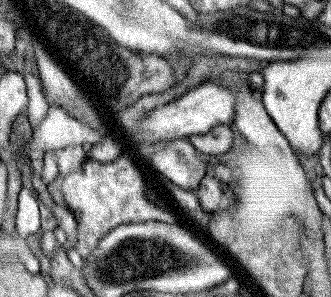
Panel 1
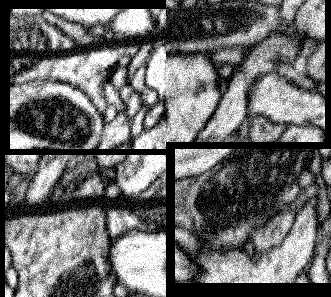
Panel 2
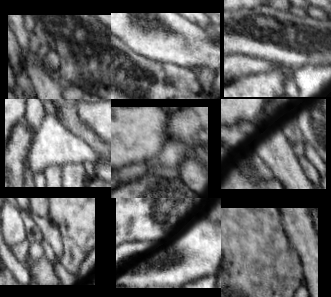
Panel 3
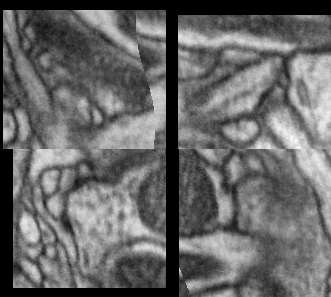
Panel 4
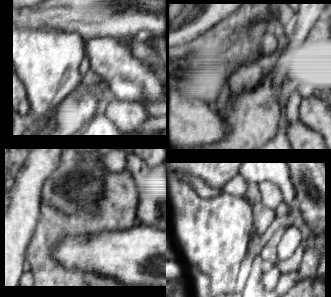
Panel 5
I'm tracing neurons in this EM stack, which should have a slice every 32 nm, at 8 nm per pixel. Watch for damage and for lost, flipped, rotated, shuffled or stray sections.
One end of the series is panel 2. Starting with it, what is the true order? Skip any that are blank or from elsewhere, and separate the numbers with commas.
2, 1, 3, 4, 5

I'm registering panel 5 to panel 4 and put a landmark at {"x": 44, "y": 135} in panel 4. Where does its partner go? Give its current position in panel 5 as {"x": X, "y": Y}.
{"x": 272, "y": 119}

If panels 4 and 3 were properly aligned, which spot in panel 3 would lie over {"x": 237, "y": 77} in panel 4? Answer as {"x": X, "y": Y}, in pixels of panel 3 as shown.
{"x": 242, "y": 85}

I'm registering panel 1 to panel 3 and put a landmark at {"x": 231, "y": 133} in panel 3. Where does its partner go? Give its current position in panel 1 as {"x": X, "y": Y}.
{"x": 205, "y": 140}

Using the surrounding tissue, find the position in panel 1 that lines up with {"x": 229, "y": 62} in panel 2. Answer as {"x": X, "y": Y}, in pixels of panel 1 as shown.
{"x": 250, "y": 70}

